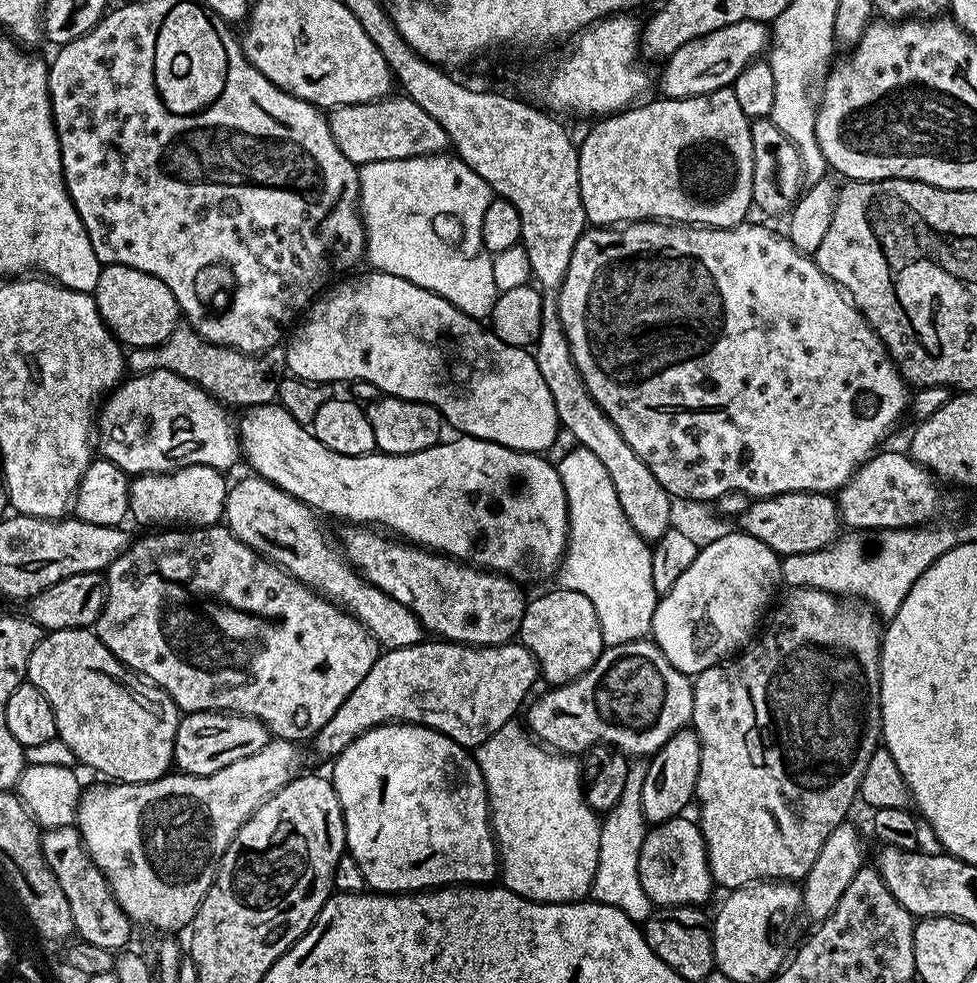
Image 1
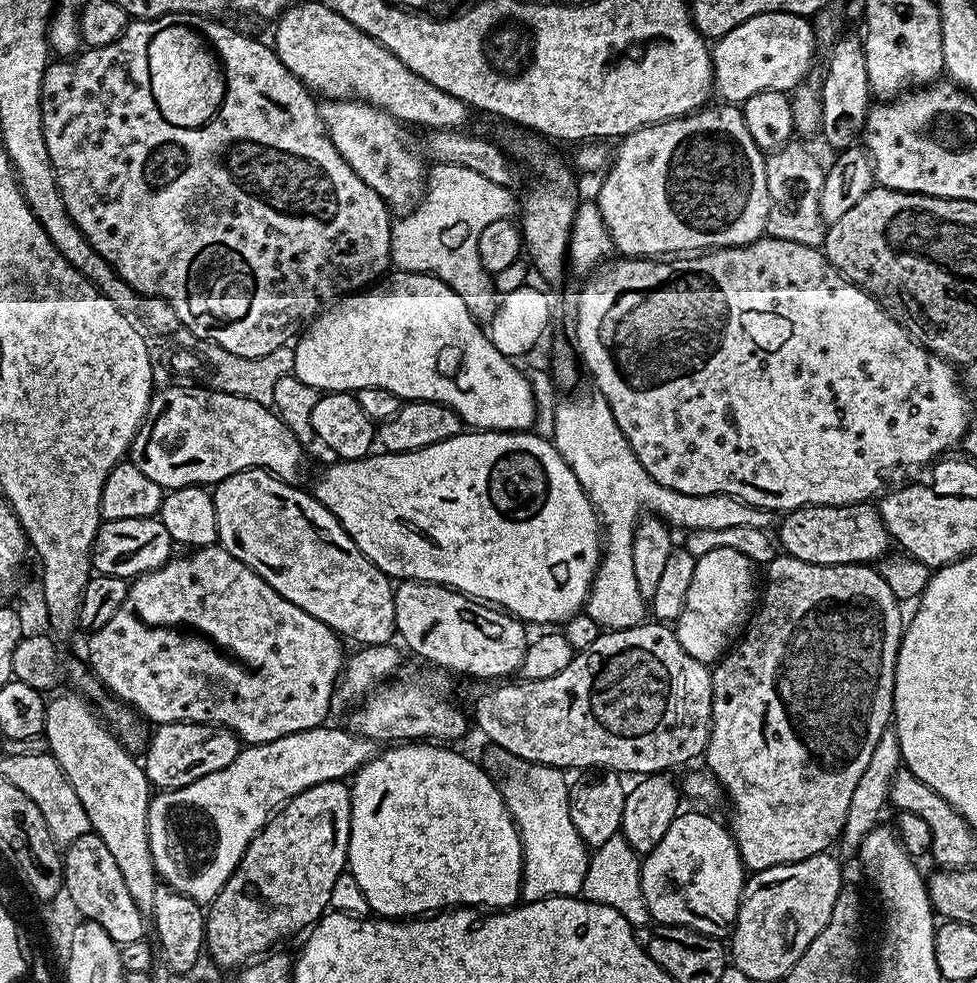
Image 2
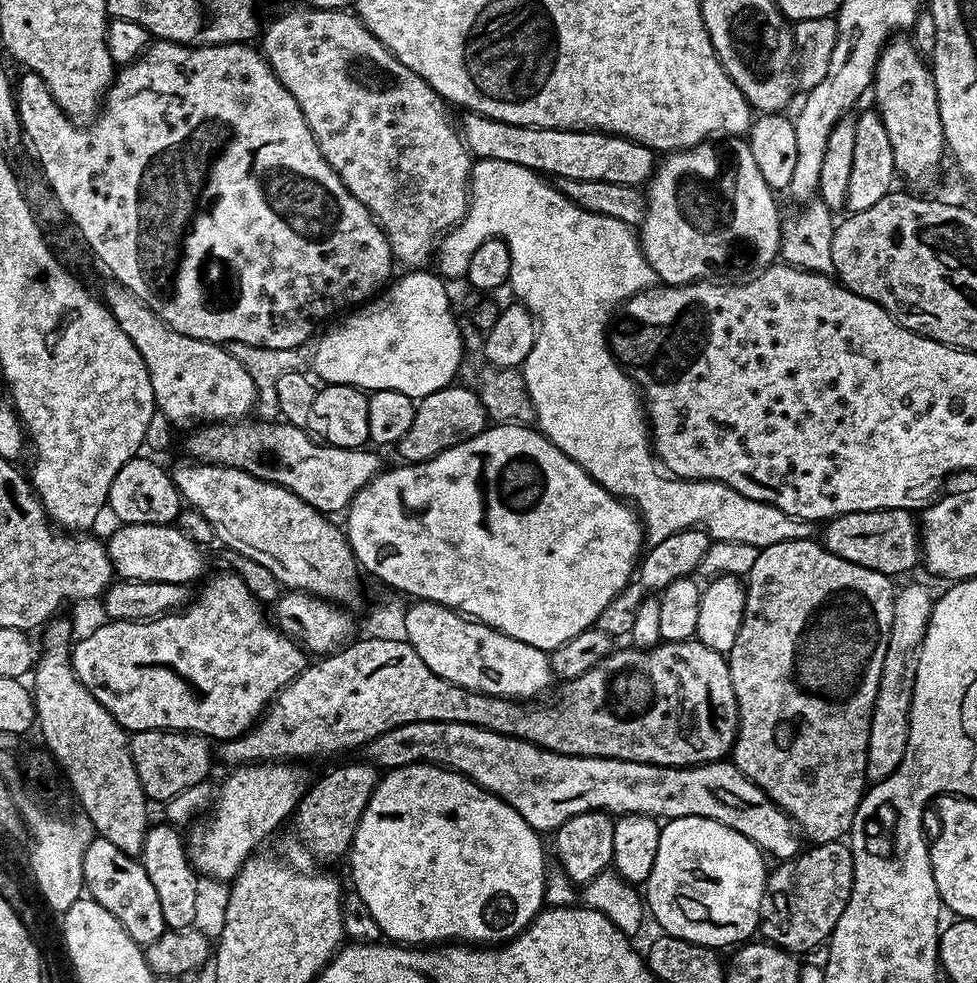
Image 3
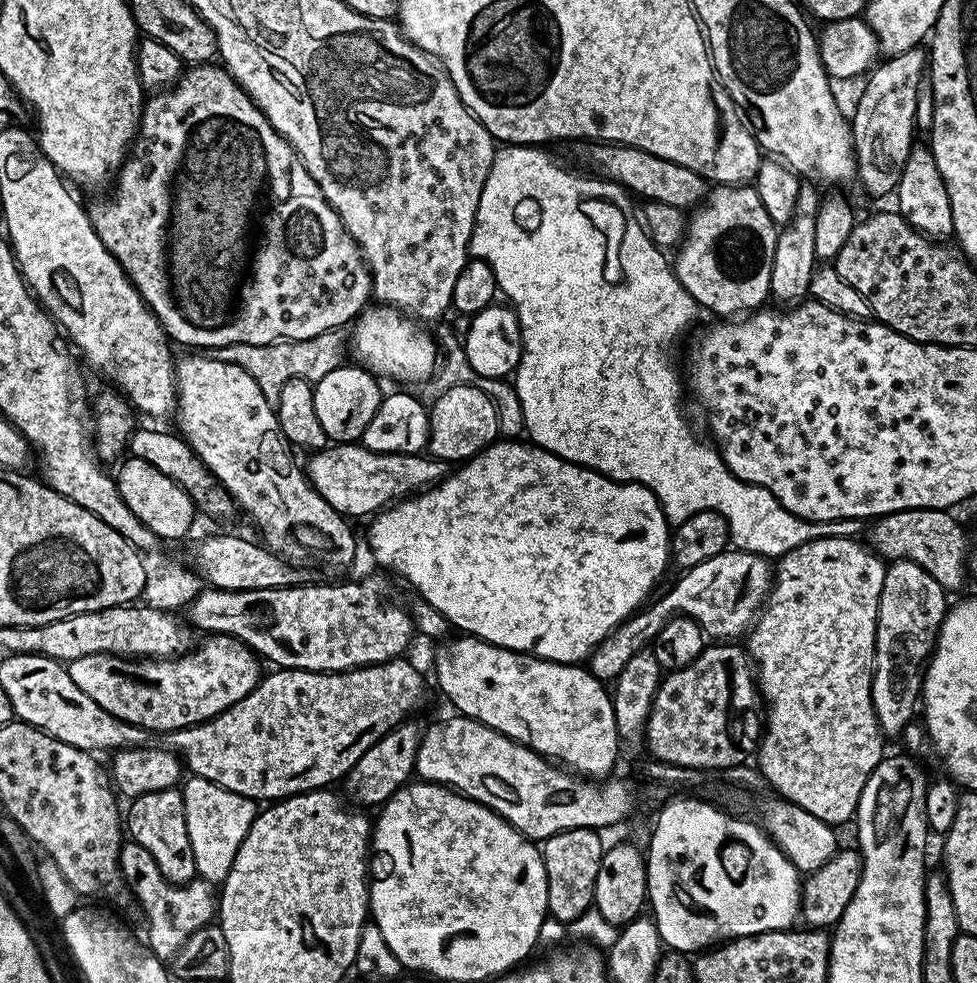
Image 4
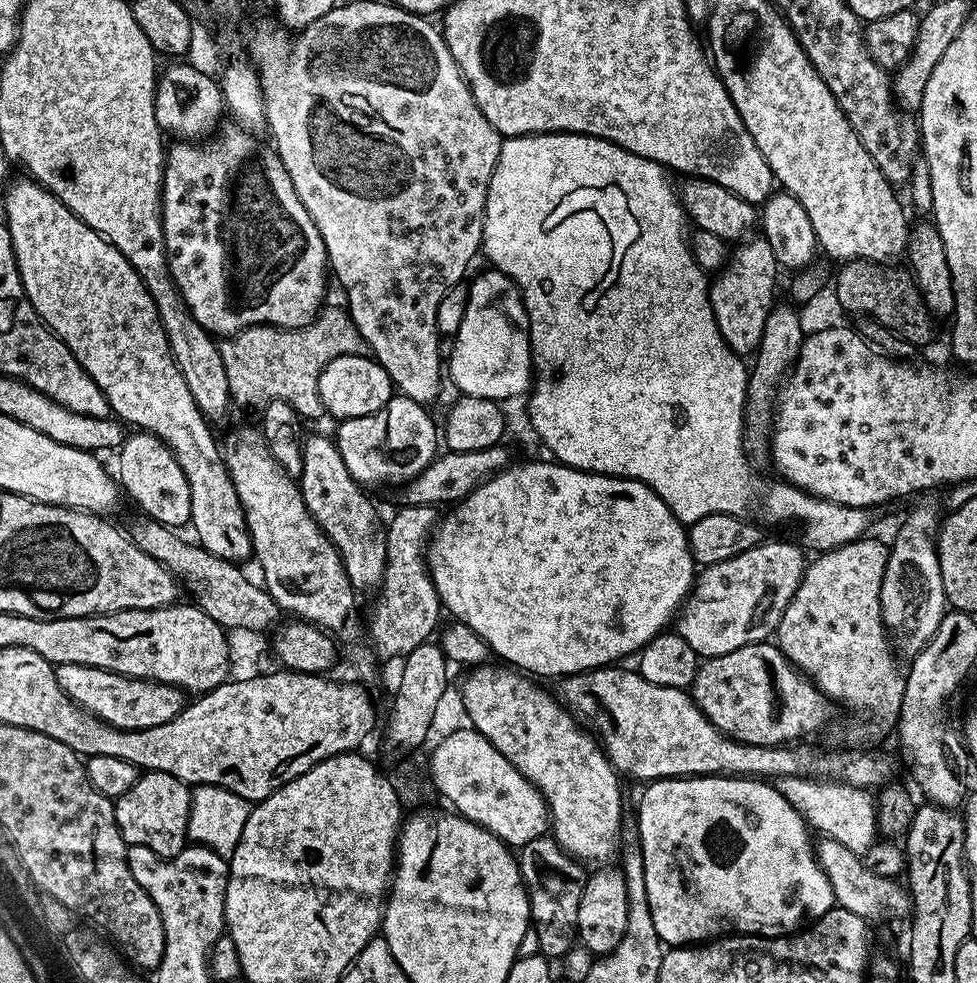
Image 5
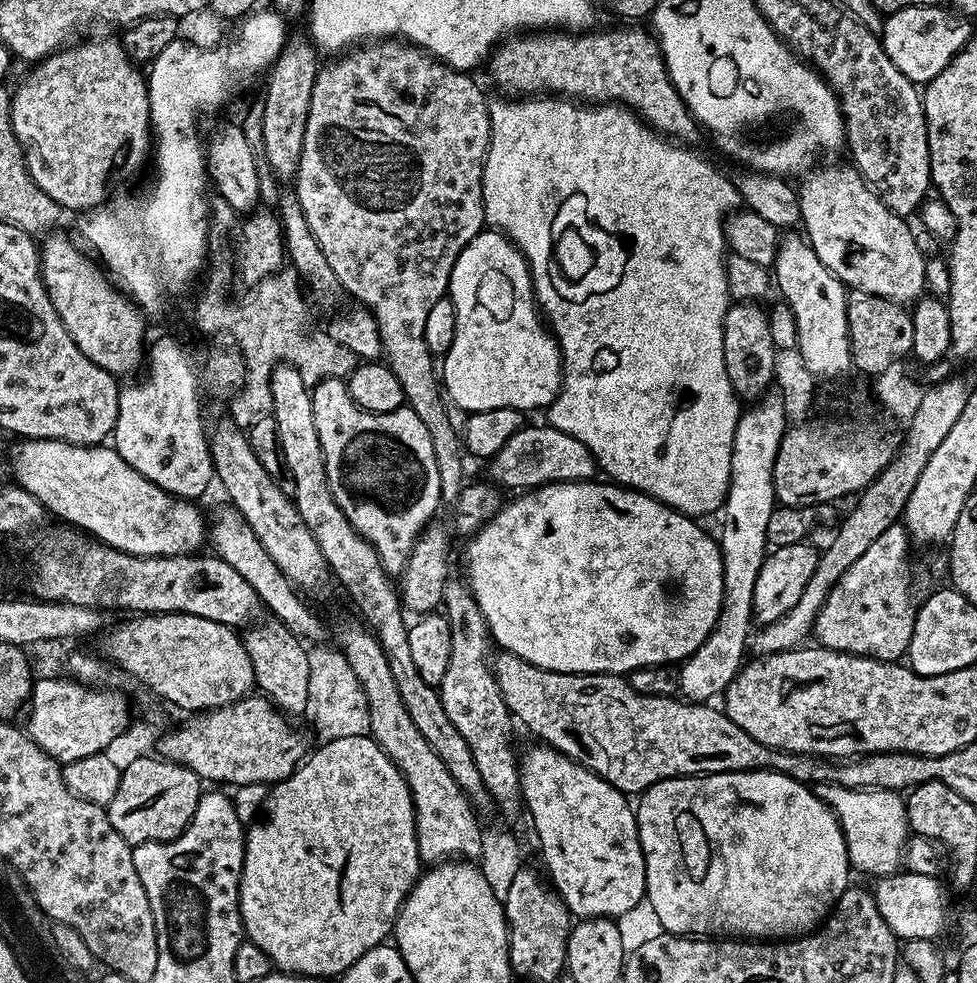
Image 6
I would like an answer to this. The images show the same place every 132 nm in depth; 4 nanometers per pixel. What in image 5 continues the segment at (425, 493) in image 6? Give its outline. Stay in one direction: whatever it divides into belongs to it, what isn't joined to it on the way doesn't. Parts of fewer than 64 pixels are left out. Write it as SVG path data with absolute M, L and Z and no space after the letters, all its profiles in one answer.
M396 394L393 395L382 410L374 414L366 414L362 418L350 418L339 421L334 439L338 450L342 454L342 462L346 462L346 470L356 479L357 484L367 486L369 489L376 488L379 484L397 484L403 486L414 479L422 470L426 470L429 462L436 459L438 447L438 424L432 421L432 416L425 405L414 402L410 398Z

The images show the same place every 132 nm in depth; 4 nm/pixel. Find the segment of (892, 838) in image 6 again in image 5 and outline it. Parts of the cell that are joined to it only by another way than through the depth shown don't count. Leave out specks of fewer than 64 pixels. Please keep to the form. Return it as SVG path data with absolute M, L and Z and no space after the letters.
M777 776L774 783L778 794L782 794L782 798L786 798L794 810L798 810L813 833L834 838L834 842L842 842L846 850L854 850L857 854L863 854L872 844L877 843L878 800L869 789L806 776Z

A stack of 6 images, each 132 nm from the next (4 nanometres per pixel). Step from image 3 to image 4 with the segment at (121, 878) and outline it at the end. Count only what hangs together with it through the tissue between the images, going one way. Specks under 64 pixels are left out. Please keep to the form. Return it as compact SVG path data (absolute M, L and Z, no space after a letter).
M131 842L121 843L120 872L124 875L124 883L127 884L129 893L140 903L140 908L148 919L147 947L160 960L171 962L186 938L190 938L194 930L213 923L217 915L218 896L211 883L197 878L187 886L171 884L162 874L162 870L158 870L154 858L150 858L150 850L142 846Z

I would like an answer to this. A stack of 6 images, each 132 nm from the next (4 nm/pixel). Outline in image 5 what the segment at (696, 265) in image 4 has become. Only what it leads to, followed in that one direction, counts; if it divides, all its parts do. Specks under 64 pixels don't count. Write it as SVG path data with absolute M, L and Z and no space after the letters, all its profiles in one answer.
M763 238L752 239L745 239L731 249L724 267L715 273L708 290L708 297L712 303L718 330L722 334L722 338L728 343L729 348L737 354L755 353L762 338L762 326L766 326L766 318L770 314L774 303L772 295L776 292L778 265L774 258L774 250L770 250L770 242L766 242Z

